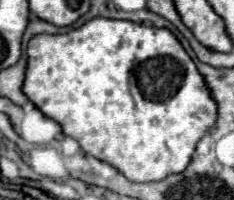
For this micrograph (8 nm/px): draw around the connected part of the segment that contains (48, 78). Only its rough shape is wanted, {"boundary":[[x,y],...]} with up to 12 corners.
{"boundary":[[168,29],[28,41],[24,95],[130,181],[218,115]]}

